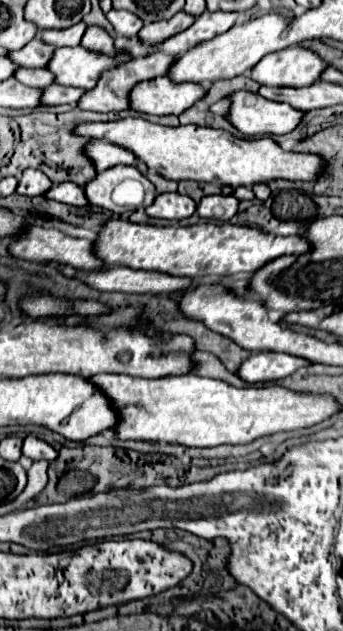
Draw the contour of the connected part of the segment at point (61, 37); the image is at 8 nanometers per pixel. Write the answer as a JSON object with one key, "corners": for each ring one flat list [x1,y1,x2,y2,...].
{"corners":[[80,22,80,24,74,24,72,28,66,28,66,30,44,30,42,40,46,44,54,44,54,46,78,46,86,28,88,26,84,22]]}

